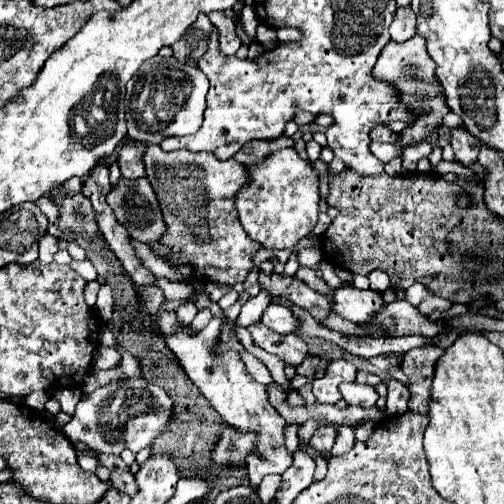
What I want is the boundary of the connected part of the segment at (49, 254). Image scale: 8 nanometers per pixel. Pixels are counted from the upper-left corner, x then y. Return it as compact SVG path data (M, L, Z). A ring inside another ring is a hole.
M45 235L41 241L39 241L39 261L41 263L51 263L53 261L53 255L59 251L57 247L57 237L51 237L51 235Z

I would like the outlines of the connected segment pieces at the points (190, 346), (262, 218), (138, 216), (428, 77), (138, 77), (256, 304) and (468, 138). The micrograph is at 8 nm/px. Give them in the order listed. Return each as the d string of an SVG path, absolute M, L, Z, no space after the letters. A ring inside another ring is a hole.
M135 287L137 299L143 303L145 311L159 321L161 337L169 345L169 349L179 359L181 367L189 375L189 379L199 387L199 391L209 399L211 407L233 427L239 427L243 431L257 431L259 443L255 453L247 457L247 477L251 487L259 487L261 479L271 473L283 473L291 465L291 455L285 449L283 443L283 427L287 425L285 419L267 403L267 387L257 383L249 371L245 369L245 363L239 355L239 351L229 349L225 353L217 353L217 347L221 347L221 323L219 319L211 319L207 327L193 333L193 327L179 327L177 325L177 313L163 309L163 303L167 301L163 291L159 287Z
M279 149L263 163L253 163L247 169L247 183L235 195L235 207L239 221L247 235L261 243L265 249L289 249L293 251L297 241L309 235L319 215L319 175L309 161L299 159L297 151Z
M119 177L117 185L111 187L111 191L109 191L109 195L107 195L107 203L111 205L117 221L123 223L123 227L127 227L127 233L129 233L133 239L137 239L137 241L141 241L141 243L153 245L153 249L155 249L157 253L161 253L161 255L167 251L165 247L159 245L159 237L161 237L161 233L165 231L165 223L163 223L163 215L161 215L159 203L157 203L157 199L155 199L155 193L153 193L147 177L137 179L135 183L131 183L129 179Z
M415 35L411 37L409 41L405 43L397 43L397 41L389 41L383 51L379 53L379 59L373 67L373 75L375 79L379 81L385 81L385 83L391 83L393 87L399 87L399 99L403 99L411 111L419 111L419 107L427 107L427 115L419 117L415 115L413 121L407 123L405 131L399 133L397 141L395 143L378 143L371 141L370 150L371 153L375 153L375 157L379 157L383 163L391 161L393 157L399 155L399 151L407 149L407 147L413 147L413 145L419 145L421 141L425 141L431 133L435 133L435 129L439 127L441 119L449 113L449 107L443 99L443 91L439 87L439 81L437 81L437 75L435 75L435 61L427 55L427 49L425 49L425 39ZM399 75L403 75L403 83L399 83Z
M151 57L127 83L125 119L129 137L159 145L167 137L195 133L203 123L207 91L209 81L195 65L179 63L175 57Z
M261 289L259 295L251 297L251 299L241 307L241 313L239 313L239 317L237 317L239 325L245 325L245 327L247 327L247 325L259 321L261 313L263 313L263 309L269 305L269 301L271 301L271 293L269 293L267 289Z
M457 127L451 131L451 145L457 161L463 163L465 167L471 167L473 163L477 163L479 147L483 147L483 143L479 143L479 139L475 139L465 127Z

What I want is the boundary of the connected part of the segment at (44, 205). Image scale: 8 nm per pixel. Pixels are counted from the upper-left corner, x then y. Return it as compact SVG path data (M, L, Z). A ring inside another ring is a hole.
M49 193L43 199L37 199L37 205L49 217L49 223L55 223L59 219L59 207L49 199Z

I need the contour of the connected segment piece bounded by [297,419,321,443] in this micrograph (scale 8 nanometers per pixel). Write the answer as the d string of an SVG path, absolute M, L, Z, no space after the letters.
M305 421L303 425L299 425L299 431L297 431L297 435L301 437L301 441L305 441L305 443L309 443L309 439L311 439L311 435L315 433L315 429L317 427L321 427L321 423L317 423L317 421Z

